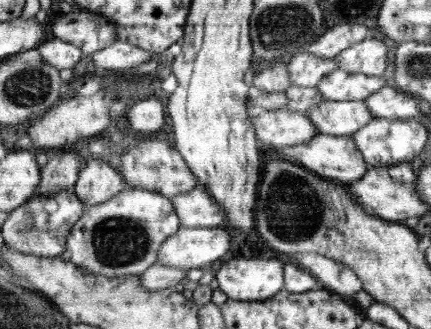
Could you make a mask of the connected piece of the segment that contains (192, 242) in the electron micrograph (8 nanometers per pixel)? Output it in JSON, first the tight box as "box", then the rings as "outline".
{"box":[157,226,231,269],"outline":[[[184,226],[161,245],[157,261],[173,268],[199,269],[223,257],[231,242],[231,233],[223,226]]]}

